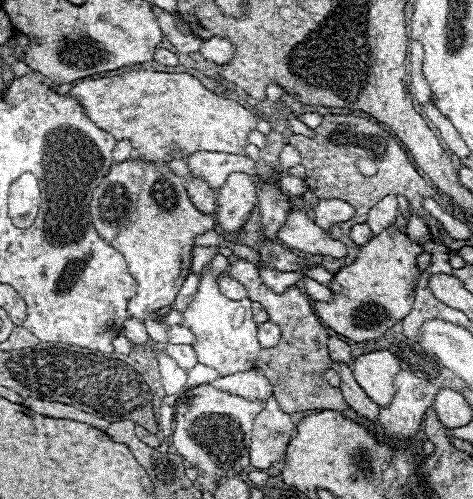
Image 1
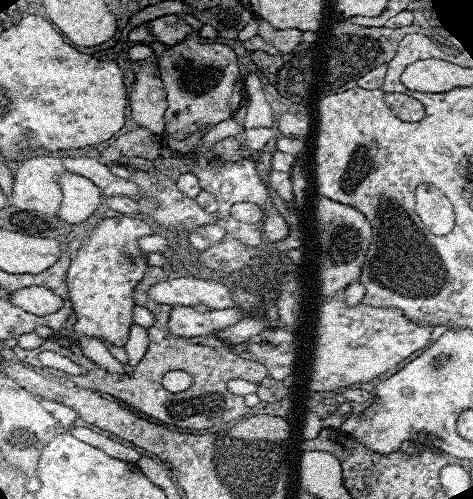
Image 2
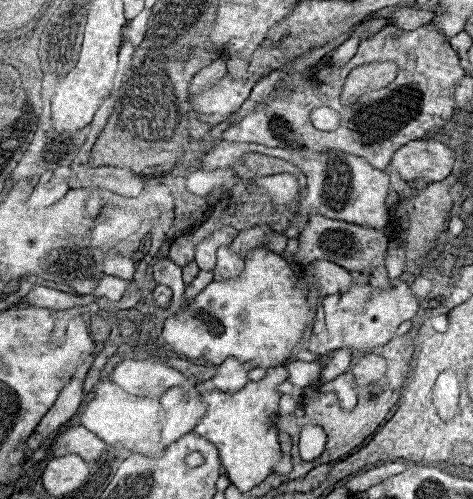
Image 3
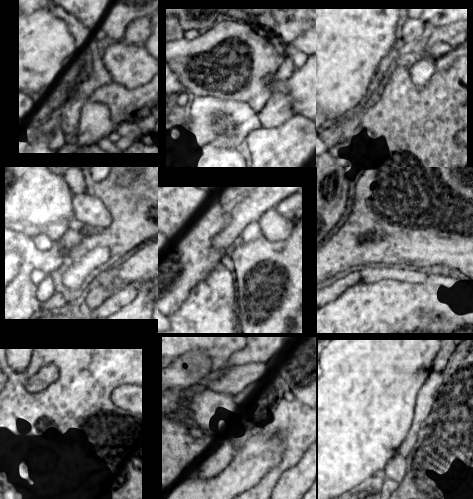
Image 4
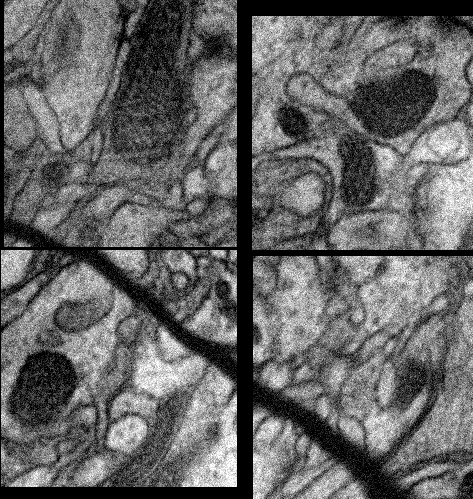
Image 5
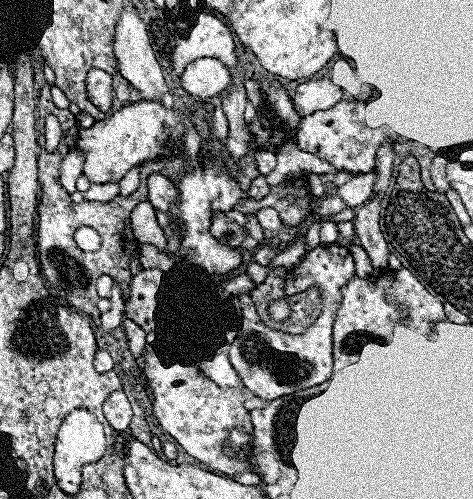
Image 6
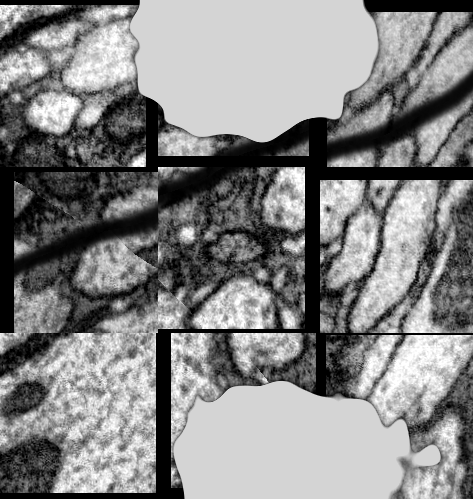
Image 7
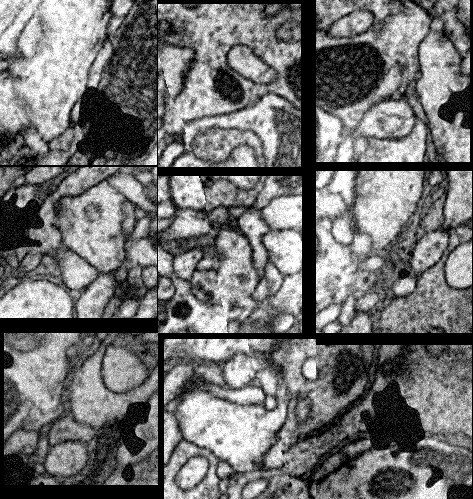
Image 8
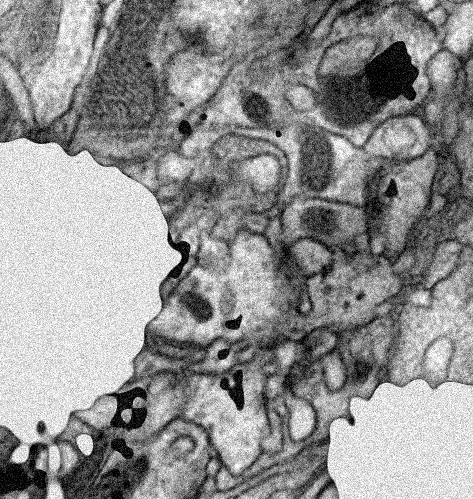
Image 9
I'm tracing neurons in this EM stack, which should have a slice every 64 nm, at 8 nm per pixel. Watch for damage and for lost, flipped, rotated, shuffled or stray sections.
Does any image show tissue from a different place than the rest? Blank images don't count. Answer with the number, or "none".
7

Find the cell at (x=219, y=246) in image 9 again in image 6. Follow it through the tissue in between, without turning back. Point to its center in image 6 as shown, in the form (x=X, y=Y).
(x=226, y=226)

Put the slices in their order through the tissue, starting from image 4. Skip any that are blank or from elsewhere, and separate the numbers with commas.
4, 1, 2, 6, 8, 5, 9, 3

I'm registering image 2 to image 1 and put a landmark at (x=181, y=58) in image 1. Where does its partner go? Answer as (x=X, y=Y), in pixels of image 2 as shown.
(x=339, y=399)

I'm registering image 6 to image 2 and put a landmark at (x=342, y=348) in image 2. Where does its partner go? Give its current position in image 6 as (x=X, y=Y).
(x=207, y=416)

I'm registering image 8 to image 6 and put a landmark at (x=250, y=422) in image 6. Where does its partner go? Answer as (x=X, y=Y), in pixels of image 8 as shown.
(x=363, y=122)

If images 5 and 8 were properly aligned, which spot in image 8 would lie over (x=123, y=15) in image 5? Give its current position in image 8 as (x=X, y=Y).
(x=106, y=17)

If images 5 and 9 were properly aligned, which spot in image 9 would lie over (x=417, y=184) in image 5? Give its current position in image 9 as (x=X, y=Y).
(x=369, y=179)

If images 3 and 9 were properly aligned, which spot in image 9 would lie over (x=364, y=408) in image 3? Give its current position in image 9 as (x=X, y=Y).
(x=352, y=386)

